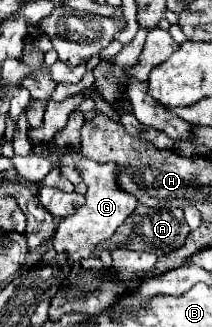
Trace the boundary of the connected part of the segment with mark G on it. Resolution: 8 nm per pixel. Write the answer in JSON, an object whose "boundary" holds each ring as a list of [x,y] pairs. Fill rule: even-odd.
{"boundary":[[[81,157],[77,159],[75,163],[75,169],[81,173],[83,181],[87,183],[87,193],[85,193],[85,203],[79,207],[79,211],[67,219],[61,219],[59,227],[55,229],[55,235],[53,235],[53,247],[61,253],[67,253],[69,255],[69,261],[75,263],[79,259],[85,259],[85,257],[91,257],[93,255],[93,249],[109,239],[115,229],[135,211],[137,207],[137,197],[123,191],[117,183],[117,165],[115,163],[97,163],[93,159],[87,159],[87,157]]]}

